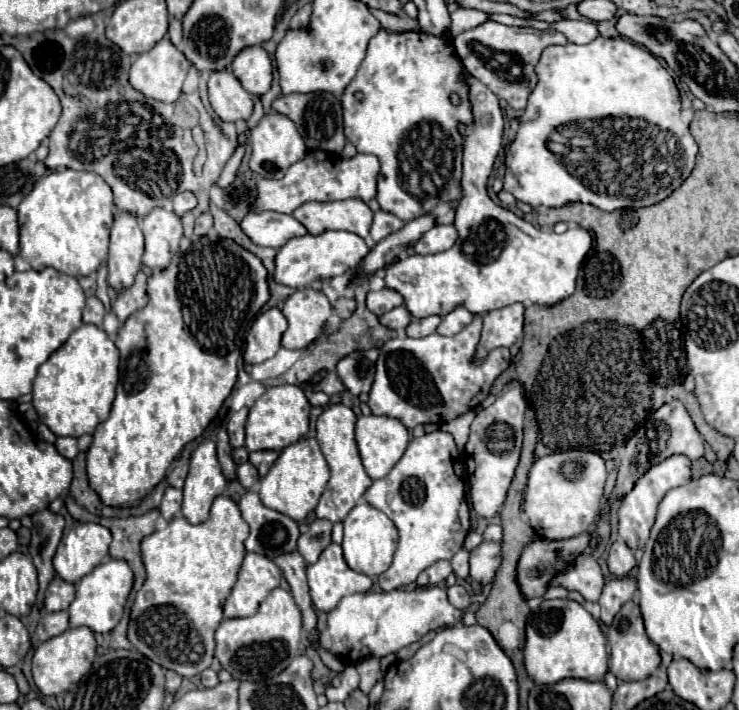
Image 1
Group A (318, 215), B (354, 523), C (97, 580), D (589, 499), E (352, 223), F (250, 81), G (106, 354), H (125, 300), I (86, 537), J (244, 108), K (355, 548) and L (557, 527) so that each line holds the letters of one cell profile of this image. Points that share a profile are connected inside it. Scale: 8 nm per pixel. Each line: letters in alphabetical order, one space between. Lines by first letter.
A E
B K
C
D L
F
G
H
I
J

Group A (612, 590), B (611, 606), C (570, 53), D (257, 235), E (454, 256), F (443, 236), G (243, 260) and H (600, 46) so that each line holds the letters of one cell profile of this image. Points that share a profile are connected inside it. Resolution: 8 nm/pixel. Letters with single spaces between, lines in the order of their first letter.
A B
C H
D
E
F
G

